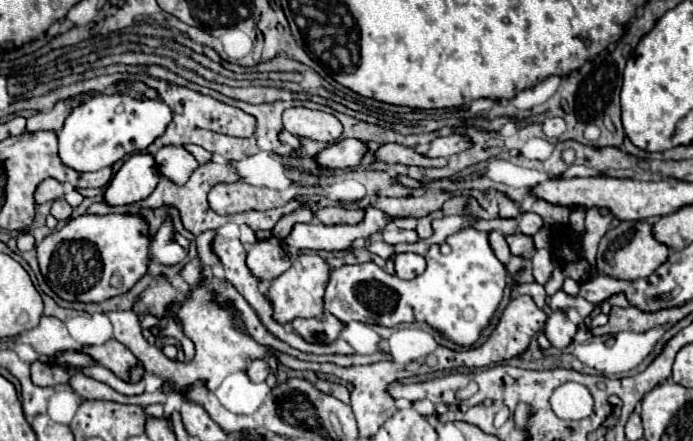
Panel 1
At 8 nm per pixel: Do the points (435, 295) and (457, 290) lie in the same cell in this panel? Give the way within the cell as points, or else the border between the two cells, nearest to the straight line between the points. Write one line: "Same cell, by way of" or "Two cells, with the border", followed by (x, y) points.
Same cell, by way of (448, 297)

